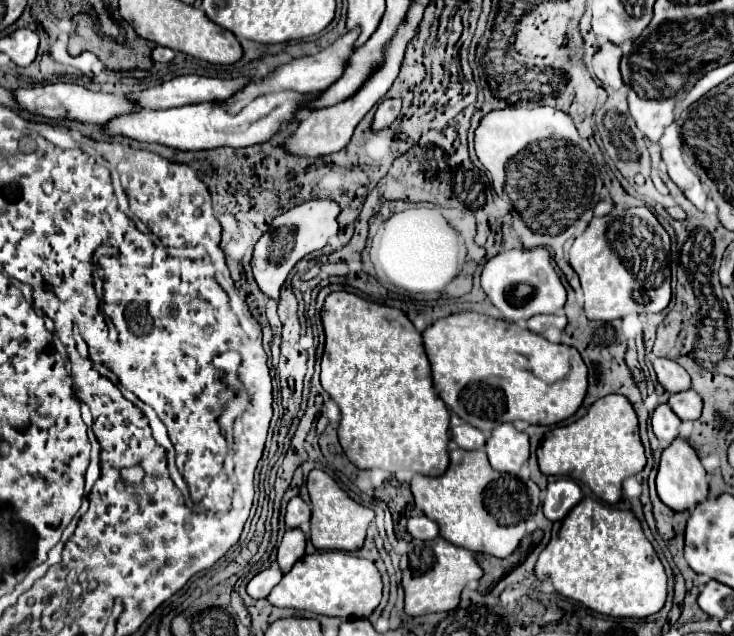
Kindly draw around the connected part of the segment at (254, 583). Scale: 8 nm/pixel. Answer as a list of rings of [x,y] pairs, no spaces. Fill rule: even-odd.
[[[278,566],[260,570],[250,582],[248,582],[248,594],[252,598],[266,598],[270,594],[270,590],[280,582],[282,578],[282,570]]]

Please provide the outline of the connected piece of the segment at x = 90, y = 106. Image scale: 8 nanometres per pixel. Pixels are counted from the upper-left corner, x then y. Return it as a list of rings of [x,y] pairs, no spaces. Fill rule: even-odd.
[[[46,84],[46,86],[34,86],[34,88],[20,88],[16,90],[16,100],[18,104],[32,112],[32,114],[40,114],[42,118],[48,120],[62,120],[62,118],[70,118],[70,120],[80,120],[80,122],[96,122],[96,124],[106,124],[118,116],[124,114],[136,114],[140,112],[140,104],[132,98],[132,96],[116,96],[116,94],[102,94],[102,92],[92,92],[84,86],[78,84]]]

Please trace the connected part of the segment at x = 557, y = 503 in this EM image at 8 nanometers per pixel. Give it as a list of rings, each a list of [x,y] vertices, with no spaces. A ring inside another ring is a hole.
[[[562,478],[548,484],[546,498],[542,502],[544,516],[552,522],[562,520],[578,502],[582,500],[582,490],[574,480]]]

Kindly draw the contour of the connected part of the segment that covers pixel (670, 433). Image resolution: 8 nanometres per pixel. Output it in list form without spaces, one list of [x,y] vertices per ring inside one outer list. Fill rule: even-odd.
[[[660,404],[652,414],[652,430],[656,438],[668,446],[680,436],[680,418],[670,410],[668,404]]]

